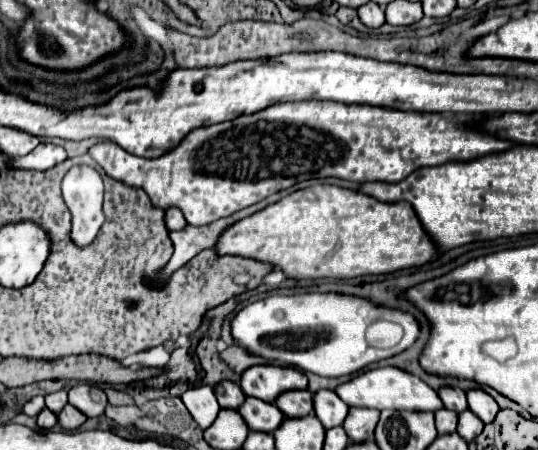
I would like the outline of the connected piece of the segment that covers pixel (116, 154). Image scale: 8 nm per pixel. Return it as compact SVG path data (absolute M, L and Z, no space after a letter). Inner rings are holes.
M306 100L272 104L270 108L254 114L242 114L234 120L194 128L194 132L188 132L186 140L182 140L178 148L172 148L158 160L142 160L108 140L94 144L88 154L106 170L108 176L122 180L124 184L142 188L154 206L162 210L176 206L182 210L188 224L204 226L218 218L230 216L236 210L252 206L278 190L290 188L310 178L336 176L352 182L400 182L420 166L444 164L448 160L472 160L488 152L508 150L512 146L512 142L508 140L498 140L496 136L486 136L482 132L478 134L474 132L474 128L464 126L466 124L454 114L418 114L400 110L390 112L376 106Z

